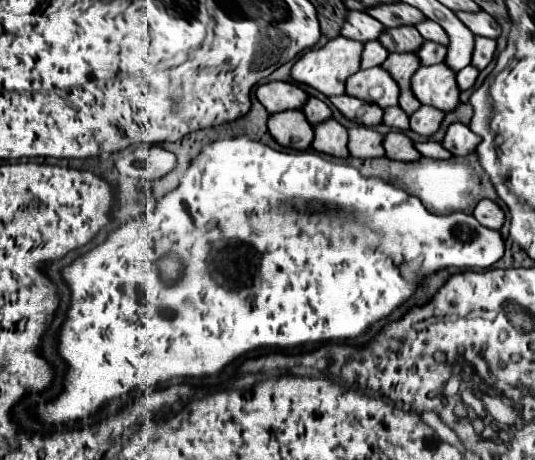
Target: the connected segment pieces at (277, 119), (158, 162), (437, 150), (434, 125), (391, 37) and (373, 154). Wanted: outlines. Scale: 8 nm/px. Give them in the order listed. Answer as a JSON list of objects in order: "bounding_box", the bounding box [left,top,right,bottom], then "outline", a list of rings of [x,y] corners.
[{"bounding_box":[268,110,314,150],"outline":[[[288,110],[282,114],[272,114],[268,120],[270,134],[274,140],[286,148],[308,150],[314,140],[314,128],[306,122],[302,110]]]},{"bounding_box":[116,146,176,180],"outline":[[[138,146],[136,152],[130,152],[120,158],[116,162],[116,168],[120,174],[136,178],[136,180],[158,180],[176,168],[176,156],[172,152],[166,152],[160,146]]]},{"bounding_box":[416,142,452,158],"outline":[[[418,142],[416,144],[416,150],[422,154],[422,156],[428,156],[428,158],[452,158],[452,154],[438,142]]]},{"bounding_box":[410,106,444,136],"outline":[[[422,106],[410,116],[410,128],[422,136],[432,136],[434,132],[438,132],[442,120],[444,114],[440,110],[434,110],[432,106]]]},{"bounding_box":[380,26,424,52],"outline":[[[402,26],[402,28],[390,28],[382,34],[380,42],[390,52],[418,52],[424,44],[424,38],[414,26]]]},{"bounding_box":[348,126,384,158],"outline":[[[354,126],[348,130],[350,134],[350,142],[348,142],[348,150],[354,158],[378,158],[384,156],[384,148],[382,148],[382,134],[378,134],[372,128],[366,126]]]}]

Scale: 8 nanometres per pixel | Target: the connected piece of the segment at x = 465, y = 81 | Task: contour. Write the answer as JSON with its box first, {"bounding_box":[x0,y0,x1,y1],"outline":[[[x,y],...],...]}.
{"bounding_box":[456,66,478,90],"outline":[[[466,66],[466,68],[462,68],[462,70],[456,74],[456,80],[458,80],[460,90],[472,88],[474,82],[476,82],[476,78],[478,78],[478,70],[476,70],[474,66]]]}

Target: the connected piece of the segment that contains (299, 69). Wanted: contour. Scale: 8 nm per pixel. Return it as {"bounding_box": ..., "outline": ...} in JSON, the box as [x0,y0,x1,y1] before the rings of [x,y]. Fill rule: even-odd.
{"bounding_box":[292,36,364,96],"outline":[[[338,36],[338,38],[330,40],[324,48],[314,48],[314,50],[304,52],[292,68],[292,78],[316,88],[324,96],[340,96],[340,94],[344,94],[344,84],[346,84],[348,76],[352,76],[360,70],[362,50],[364,50],[364,44]]]}

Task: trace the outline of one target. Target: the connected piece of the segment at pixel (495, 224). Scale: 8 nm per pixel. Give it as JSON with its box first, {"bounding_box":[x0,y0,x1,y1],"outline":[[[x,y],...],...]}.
{"bounding_box":[474,200,506,230],"outline":[[[480,200],[480,202],[476,204],[476,208],[474,208],[474,218],[476,218],[482,226],[486,226],[486,228],[500,230],[506,216],[504,216],[502,208],[500,208],[496,202],[492,202],[492,200]]]}

